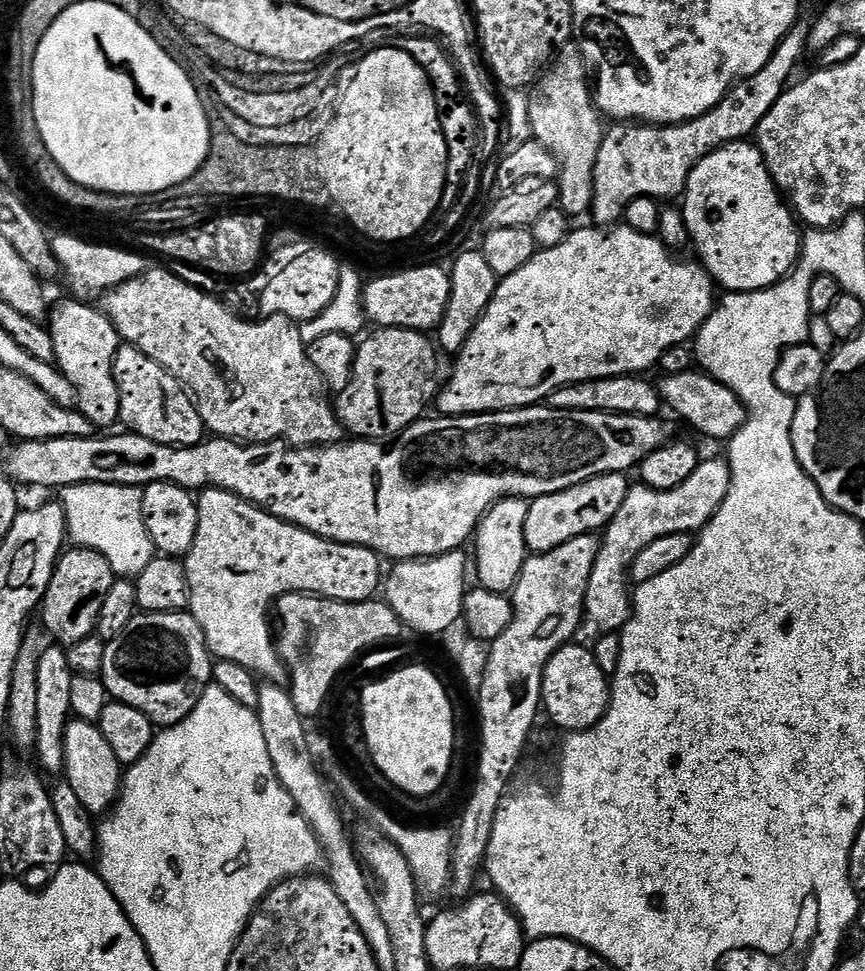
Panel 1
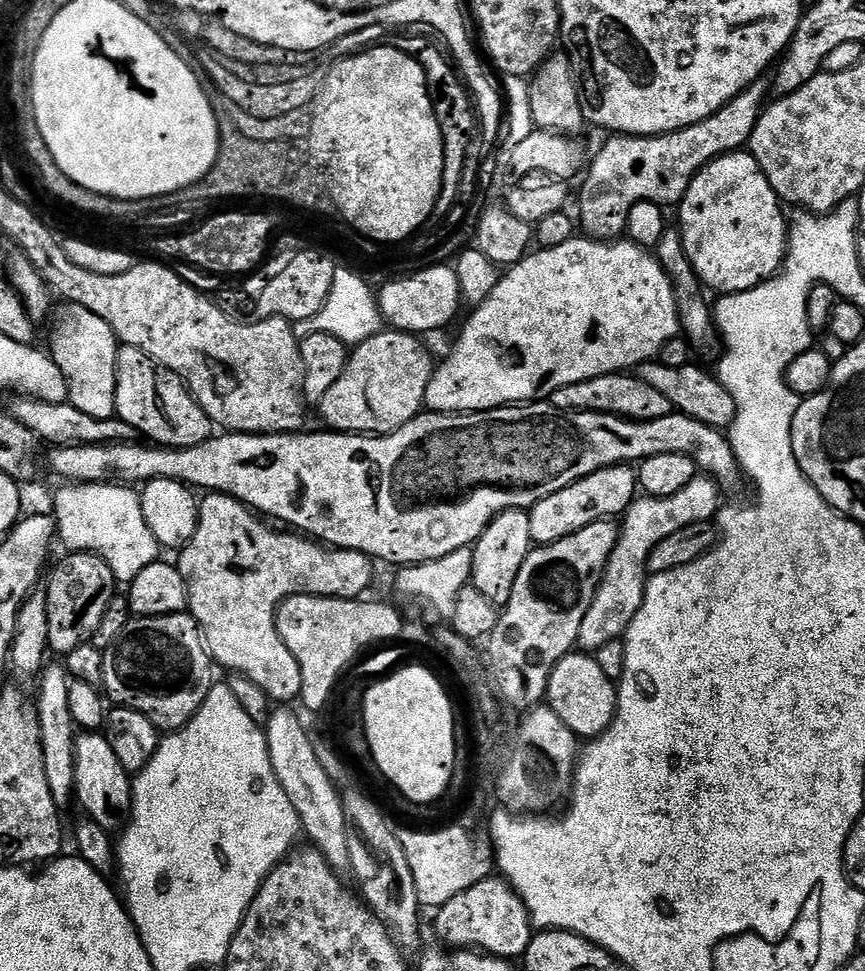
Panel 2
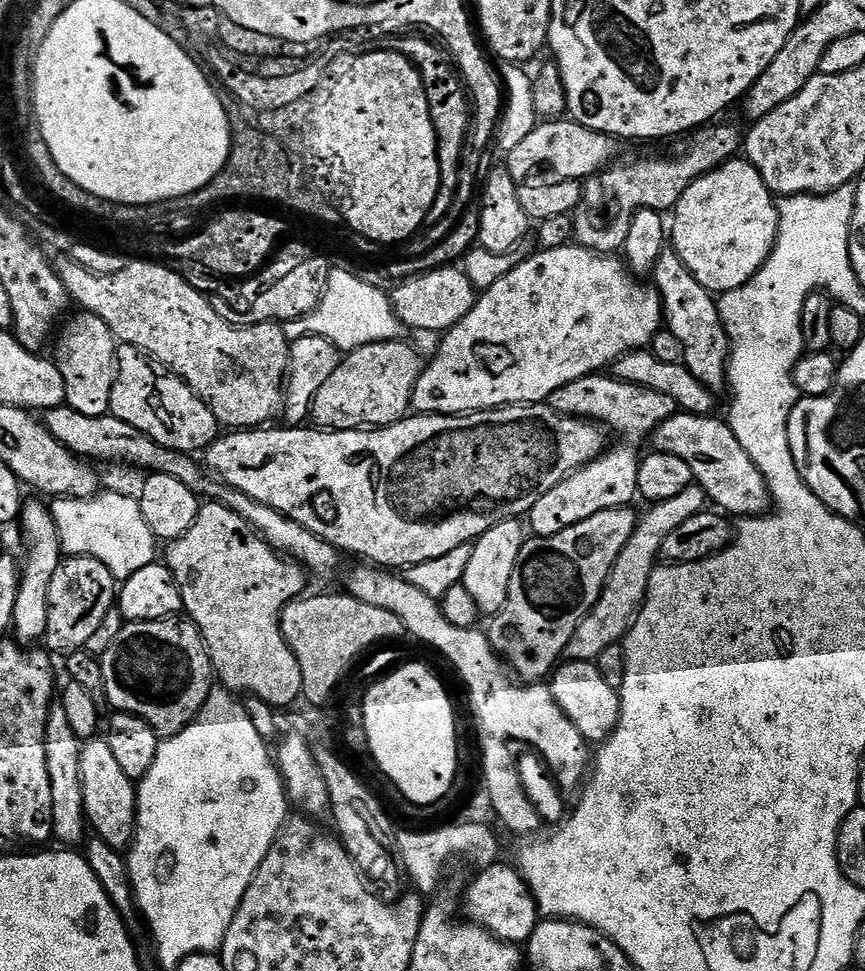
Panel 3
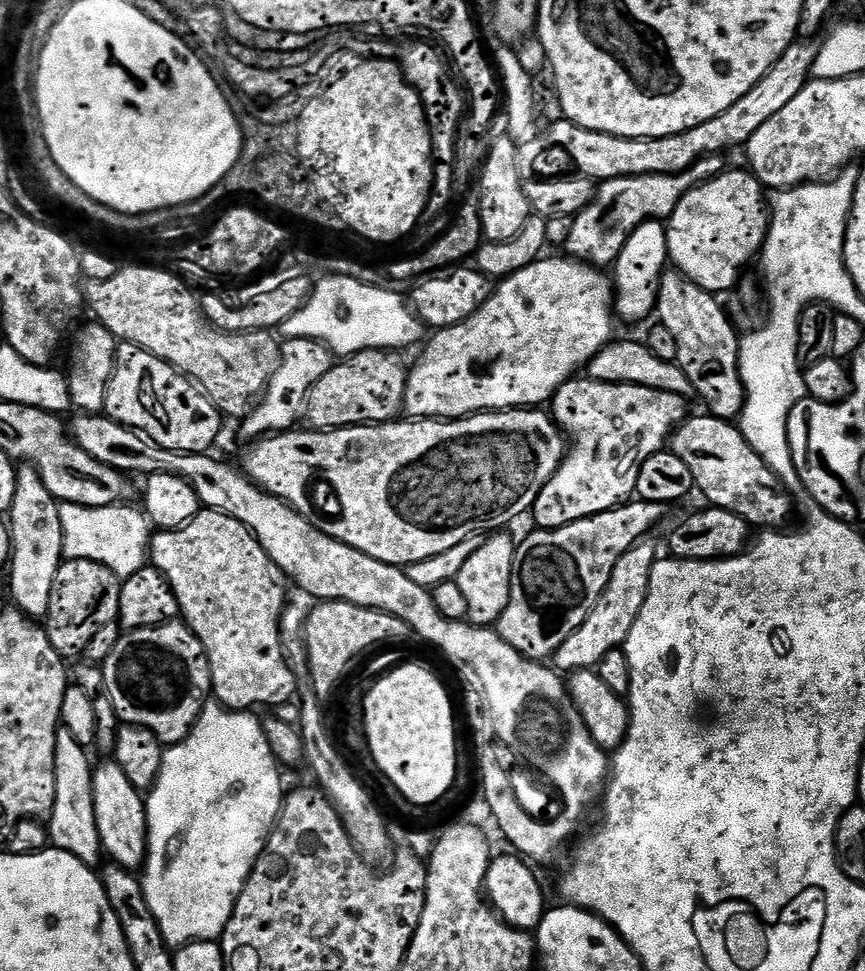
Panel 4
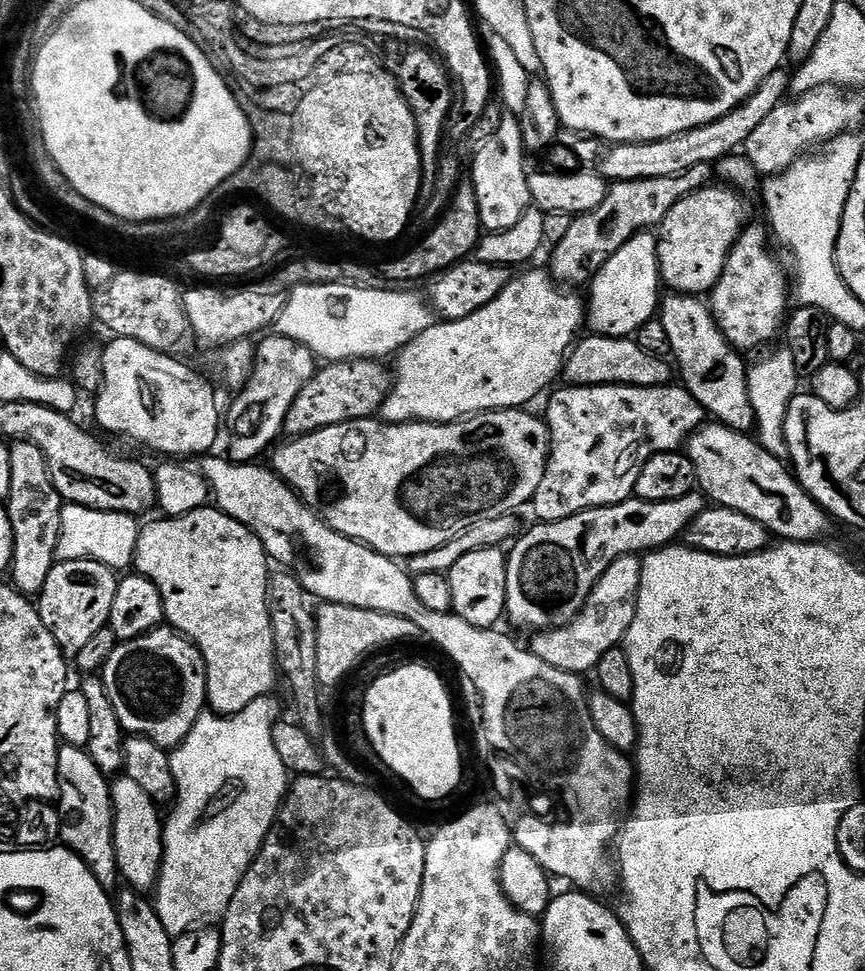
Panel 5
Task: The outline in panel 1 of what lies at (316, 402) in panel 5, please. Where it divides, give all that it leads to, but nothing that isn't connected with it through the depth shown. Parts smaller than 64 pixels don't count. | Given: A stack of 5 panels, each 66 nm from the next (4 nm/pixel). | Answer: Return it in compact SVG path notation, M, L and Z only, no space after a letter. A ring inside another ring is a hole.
M376 328L370 332L359 341L352 377L346 390L335 397L334 407L353 437L388 442L421 419L424 407L437 399L437 345L432 345L425 333L409 328Z

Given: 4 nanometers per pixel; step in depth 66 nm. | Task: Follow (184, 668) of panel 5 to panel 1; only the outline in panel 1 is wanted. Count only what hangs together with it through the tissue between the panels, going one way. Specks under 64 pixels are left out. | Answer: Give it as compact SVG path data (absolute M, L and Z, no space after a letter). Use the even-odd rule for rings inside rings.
M191 611L183 612L140 612L118 638L106 643L106 658L102 662L100 676L104 681L109 697L117 704L134 706L142 710L153 725L161 729L180 724L198 706L202 694L212 684L214 657L204 643L204 635Z

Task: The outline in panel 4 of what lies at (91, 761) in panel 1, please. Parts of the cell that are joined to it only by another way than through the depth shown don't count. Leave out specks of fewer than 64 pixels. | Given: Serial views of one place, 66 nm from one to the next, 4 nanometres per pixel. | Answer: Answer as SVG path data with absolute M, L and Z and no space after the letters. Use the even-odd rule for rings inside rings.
M115 762L97 763L92 773L92 785L94 814L103 855L123 868L143 869L144 859L148 857L148 809L141 789L136 788L126 774L122 774L122 766Z

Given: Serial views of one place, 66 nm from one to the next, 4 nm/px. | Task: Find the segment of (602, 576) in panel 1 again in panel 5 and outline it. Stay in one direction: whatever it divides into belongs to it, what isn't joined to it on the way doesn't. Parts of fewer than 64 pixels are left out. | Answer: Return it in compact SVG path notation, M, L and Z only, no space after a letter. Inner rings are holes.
M639 555L618 558L618 562L614 562L610 570L606 570L604 577L594 586L586 606L575 616L571 624L567 624L565 628L554 628L551 632L533 635L530 651L542 658L542 662L558 670L577 674L591 673L602 654L606 654L606 650L623 645L624 635L630 630L630 622L634 622L638 590L642 582L640 562Z

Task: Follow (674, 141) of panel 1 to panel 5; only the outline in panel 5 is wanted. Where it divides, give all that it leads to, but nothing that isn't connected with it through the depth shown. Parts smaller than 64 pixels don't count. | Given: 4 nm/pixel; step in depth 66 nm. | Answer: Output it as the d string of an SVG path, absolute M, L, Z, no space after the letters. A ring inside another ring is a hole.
M711 164L694 166L681 176L670 178L646 178L638 182L613 183L609 187L602 206L598 206L589 212L579 213L573 219L570 231L562 237L551 249L552 268L550 275L553 280L564 286L576 286L572 284L587 285L596 271L609 260L630 238L634 238L640 232L655 229L664 223L666 214L674 210L674 206L682 198L686 198L691 192L696 192L713 179L714 168Z

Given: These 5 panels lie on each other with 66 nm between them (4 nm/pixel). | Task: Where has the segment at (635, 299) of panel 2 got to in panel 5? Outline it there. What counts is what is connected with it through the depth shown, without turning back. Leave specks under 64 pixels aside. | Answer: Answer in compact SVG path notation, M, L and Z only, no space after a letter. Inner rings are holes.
M547 271L524 272L512 279L490 306L482 306L470 318L433 323L395 357L392 388L379 415L389 424L455 424L481 412L528 406L539 392L547 393L557 383L564 361L581 335L580 327L585 327L585 301L572 292L575 291L561 286Z

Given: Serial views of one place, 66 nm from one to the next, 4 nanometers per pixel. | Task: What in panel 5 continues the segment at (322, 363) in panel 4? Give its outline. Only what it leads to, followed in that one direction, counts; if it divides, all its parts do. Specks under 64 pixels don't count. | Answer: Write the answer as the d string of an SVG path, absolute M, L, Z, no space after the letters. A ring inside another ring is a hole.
M279 334L265 335L256 344L256 366L250 378L233 395L236 397L232 400L232 409L226 412L228 459L235 464L259 461L260 455L264 451L267 453L281 439L279 436L284 432L286 414L294 404L294 398L298 398L298 390L302 390L317 371L318 358L306 346Z

